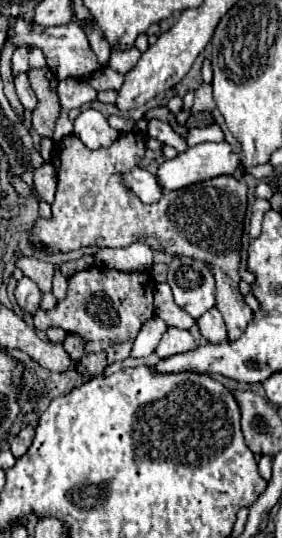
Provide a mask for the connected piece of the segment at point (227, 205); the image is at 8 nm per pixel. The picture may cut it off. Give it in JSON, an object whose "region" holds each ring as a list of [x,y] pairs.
{"region":[[[126,133],[108,149],[96,151],[88,149],[76,135],[68,135],[54,149],[58,151],[54,151],[51,163],[55,167],[57,188],[52,219],[36,221],[32,241],[50,251],[72,251],[88,245],[128,247],[142,239],[152,249],[202,259],[216,279],[216,307],[226,321],[228,341],[236,341],[252,319],[252,309],[238,291],[246,183],[222,175],[180,191],[166,191],[158,203],[144,205],[122,179],[124,173],[130,173],[144,159],[146,139],[142,133]]]}

